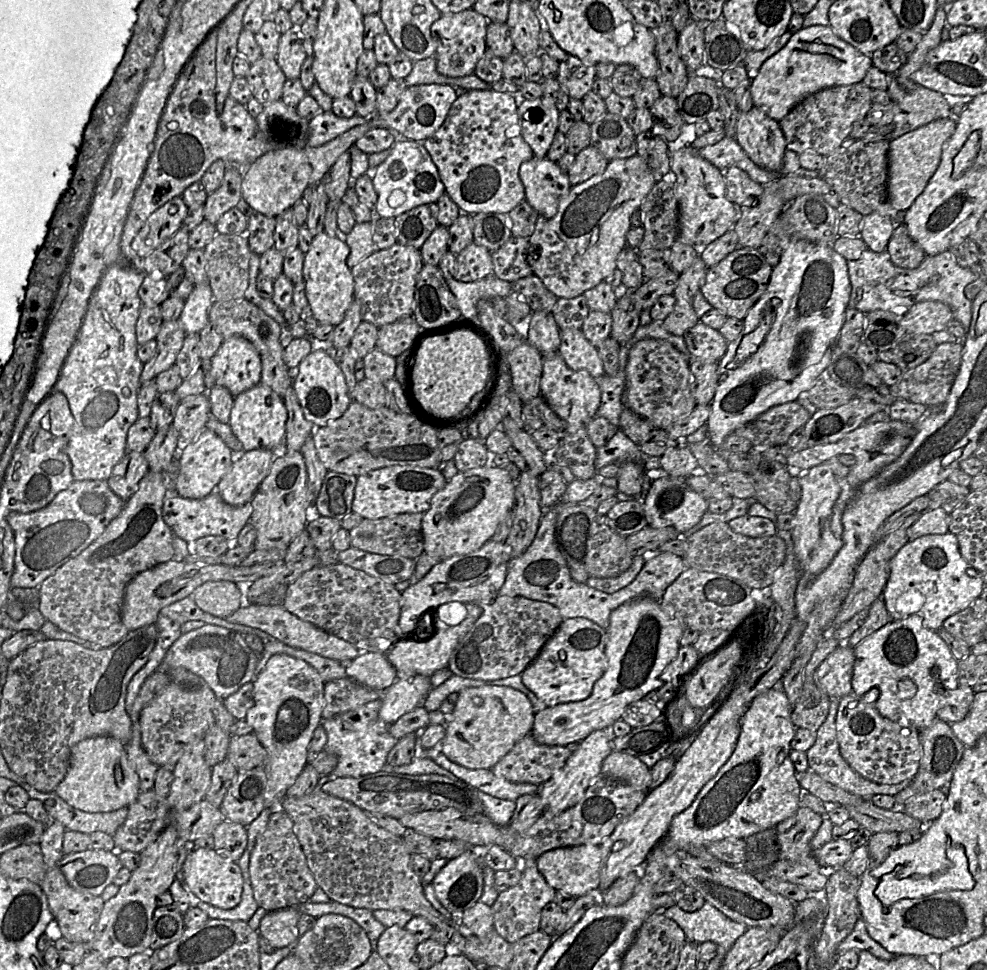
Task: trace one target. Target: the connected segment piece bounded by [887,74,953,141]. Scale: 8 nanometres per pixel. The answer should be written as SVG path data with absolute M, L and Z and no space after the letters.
M888 74L887 92L900 109L894 119L895 128L890 134L890 141L933 120L953 117L952 100L937 91L923 86L906 90L894 75Z

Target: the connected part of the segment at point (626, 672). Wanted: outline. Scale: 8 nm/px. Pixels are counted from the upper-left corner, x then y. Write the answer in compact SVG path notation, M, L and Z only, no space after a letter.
M650 597L636 598L620 605L610 614L610 624L606 630L606 669L602 677L595 682L591 695L582 701L546 707L535 713L531 730L534 739L549 746L566 746L571 742L581 742L596 730L612 728L612 725L621 719L629 704L644 699L646 694L658 690L664 684L661 674L676 658L684 628L678 619L663 611L660 602Z

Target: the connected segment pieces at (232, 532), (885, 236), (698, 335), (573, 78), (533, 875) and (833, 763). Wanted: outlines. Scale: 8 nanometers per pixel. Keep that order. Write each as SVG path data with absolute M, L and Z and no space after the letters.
M168 490L162 507L162 517L165 523L174 535L187 543L194 543L199 538L211 535L221 536L229 543L236 543L238 534L249 522L251 513L251 500L241 506L231 506L225 503L215 490L201 499L183 498L173 490Z
M877 211L863 216L860 236L868 249L883 252L893 234L893 223L889 215L881 215Z
M698 322L688 329L683 338L691 357L700 361L719 362L724 356L728 344L719 330L702 322Z
M571 55L560 61L557 80L570 98L582 100L592 90L595 78L596 69L593 64L585 64Z
M536 858L522 859L520 867L522 877L518 884L499 893L491 907L494 930L510 944L540 930L542 909L554 900L556 894L556 890L547 883L538 870Z
M837 697L829 698L830 705L828 715L823 724L816 731L816 741L814 745L805 752L808 758L809 769L818 774L825 781L838 786L845 791L862 796L863 798L870 798L870 800L872 796L878 794L895 796L906 788L911 781L904 781L898 784L878 784L862 777L851 768L840 753L837 740L836 715L840 699Z

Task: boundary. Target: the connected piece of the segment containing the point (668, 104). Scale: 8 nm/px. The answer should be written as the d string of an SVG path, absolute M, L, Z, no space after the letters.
M661 95L650 108L650 112L653 117L651 131L668 144L678 144L685 121L679 113L676 98Z

